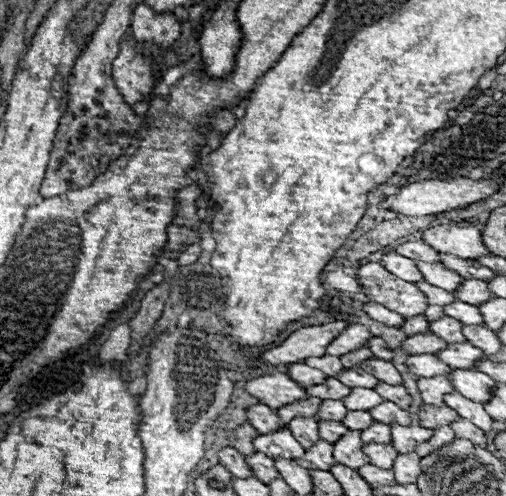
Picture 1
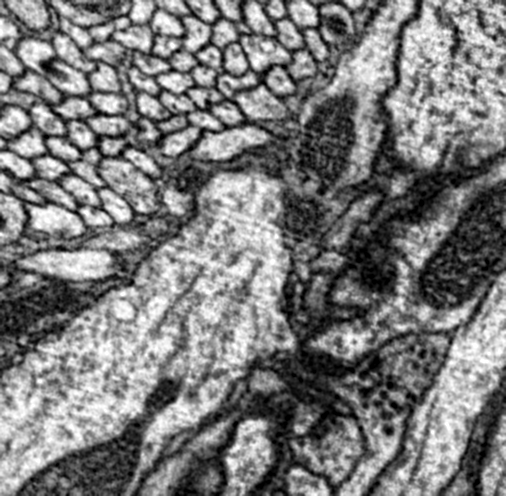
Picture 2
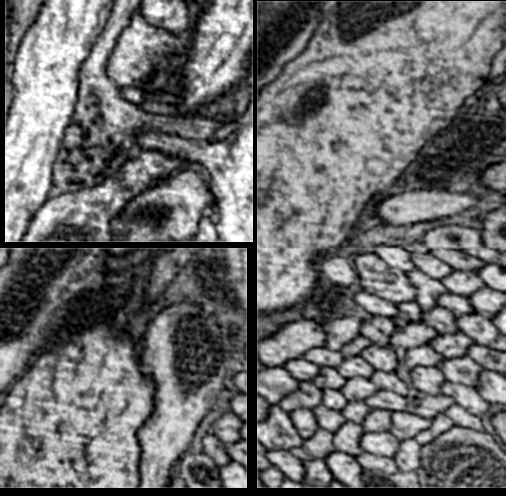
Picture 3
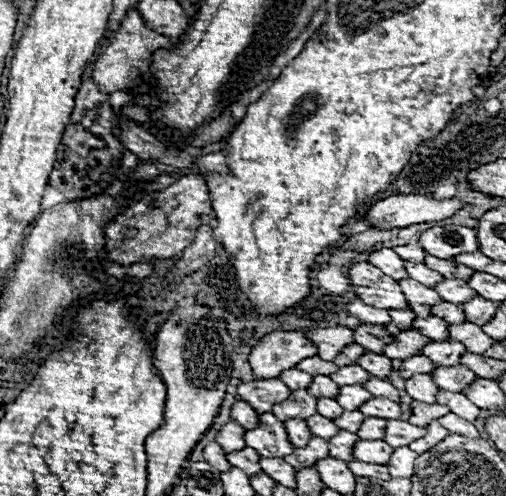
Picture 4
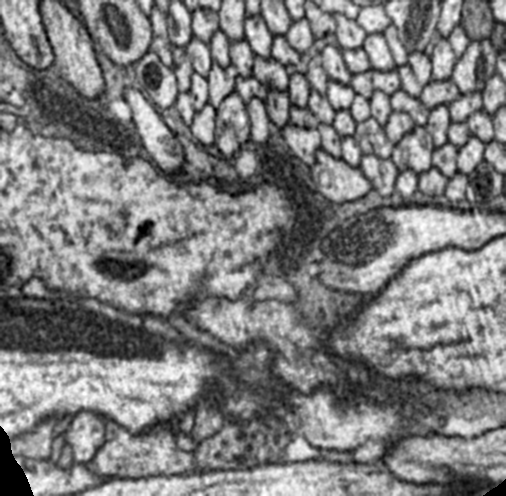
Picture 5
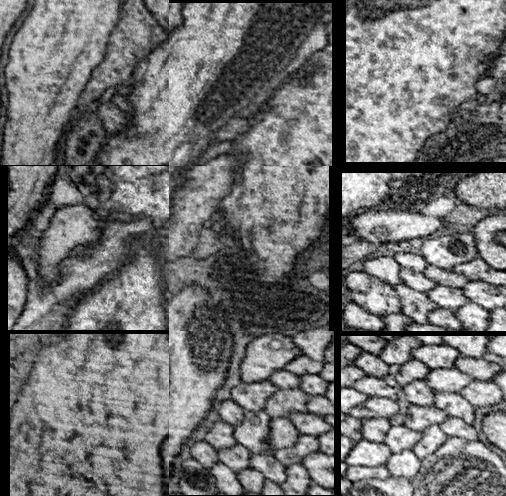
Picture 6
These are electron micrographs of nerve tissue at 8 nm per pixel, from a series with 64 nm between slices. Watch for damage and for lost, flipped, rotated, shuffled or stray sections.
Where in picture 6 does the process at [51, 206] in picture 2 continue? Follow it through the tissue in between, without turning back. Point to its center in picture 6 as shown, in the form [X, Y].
[447, 251]

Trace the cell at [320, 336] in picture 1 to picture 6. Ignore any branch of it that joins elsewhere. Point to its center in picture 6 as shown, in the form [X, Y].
[267, 354]

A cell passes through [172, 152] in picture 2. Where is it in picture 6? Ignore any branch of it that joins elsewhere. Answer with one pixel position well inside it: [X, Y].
[313, 342]

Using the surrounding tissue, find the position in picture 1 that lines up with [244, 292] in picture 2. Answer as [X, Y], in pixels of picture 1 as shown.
[254, 203]

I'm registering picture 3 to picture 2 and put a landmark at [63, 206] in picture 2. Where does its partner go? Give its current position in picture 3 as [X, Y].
[450, 248]

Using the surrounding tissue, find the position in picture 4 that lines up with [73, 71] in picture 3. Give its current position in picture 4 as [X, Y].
[69, 78]

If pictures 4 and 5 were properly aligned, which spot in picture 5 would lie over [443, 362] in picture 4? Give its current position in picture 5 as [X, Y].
[265, 27]

